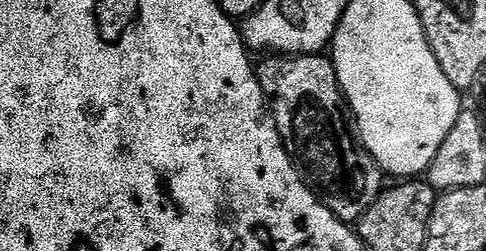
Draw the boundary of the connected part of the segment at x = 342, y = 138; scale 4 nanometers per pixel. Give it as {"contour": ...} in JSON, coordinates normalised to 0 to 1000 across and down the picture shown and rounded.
{"contour":[[[650,211],[547,227],[553,231],[539,259],[531,255],[525,287],[539,355],[545,359],[553,442],[566,474],[570,518],[582,554],[595,625],[619,677],[636,749],[660,789],[660,805],[700,880],[712,888],[741,880],[743,861],[759,837],[763,809],[772,809],[772,793],[788,761],[788,741],[794,733],[790,721],[796,721],[796,705],[778,665],[776,637],[753,594],[739,586],[737,550],[730,542],[720,470],[714,462],[710,375],[702,367],[702,335],[683,239],[675,223]]]}

